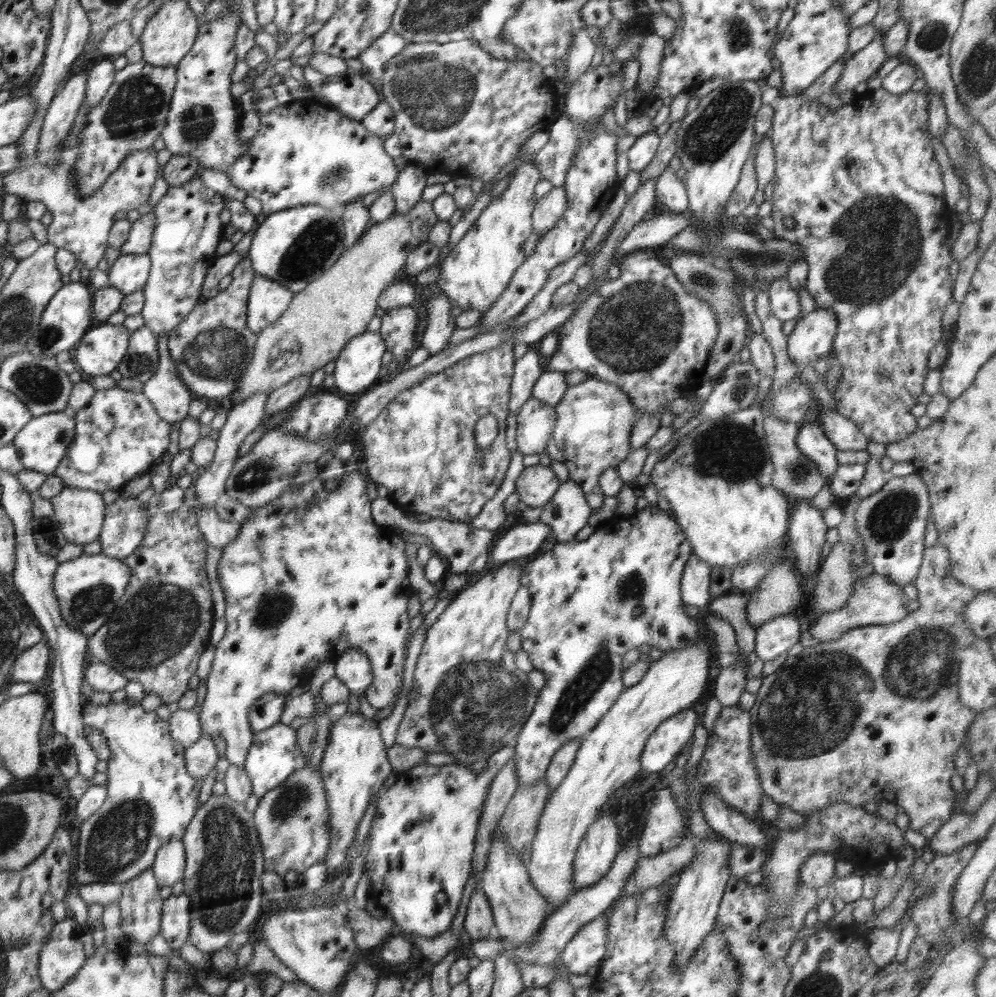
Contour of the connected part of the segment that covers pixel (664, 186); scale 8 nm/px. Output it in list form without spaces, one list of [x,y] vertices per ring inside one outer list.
[[[667,167],[656,178],[656,200],[662,202],[670,213],[682,213],[688,208],[688,195],[685,184],[676,173]]]

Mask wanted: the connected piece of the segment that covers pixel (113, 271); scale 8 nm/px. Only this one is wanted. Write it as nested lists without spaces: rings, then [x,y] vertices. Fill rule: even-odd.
[[[147,254],[121,255],[107,271],[110,286],[121,290],[124,295],[142,290],[151,269]]]

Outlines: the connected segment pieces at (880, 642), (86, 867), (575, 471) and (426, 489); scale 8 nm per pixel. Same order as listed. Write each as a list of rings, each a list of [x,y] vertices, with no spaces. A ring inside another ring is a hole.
[[[937,542],[930,548],[925,548],[917,579],[913,582],[920,596],[918,610],[908,613],[906,618],[885,625],[868,625],[850,628],[831,641],[816,641],[815,645],[803,648],[797,656],[790,655],[784,664],[768,676],[762,677],[762,685],[756,694],[755,705],[749,710],[751,716],[750,750],[753,750],[754,766],[758,771],[758,780],[763,791],[777,804],[782,804],[801,815],[822,812],[833,802],[847,802],[850,806],[862,806],[870,800],[878,804],[882,800],[892,802],[896,808],[901,808],[909,816],[909,831],[918,831],[928,840],[954,814],[954,796],[952,779],[955,772],[954,756],[962,747],[965,732],[975,719],[977,711],[959,702],[957,680],[959,677],[959,662],[955,657],[958,650],[965,649],[978,640],[971,632],[969,622],[965,622],[962,611],[976,598],[976,592],[971,586],[957,581],[950,572],[949,552],[946,547]]]
[[[122,701],[120,703],[108,703],[107,705],[92,705],[85,702],[81,713],[84,724],[100,730],[102,735],[104,735],[104,737],[107,739],[107,742],[110,744],[110,756],[107,760],[107,783],[105,785],[108,796],[106,797],[105,804],[102,805],[92,817],[87,818],[80,826],[80,835],[78,840],[78,862],[76,863],[77,873],[75,874],[75,882],[79,886],[101,882],[123,883],[140,876],[140,874],[144,873],[146,869],[149,869],[155,861],[155,856],[158,852],[158,849],[160,846],[164,845],[165,842],[168,842],[170,839],[181,840],[182,835],[185,833],[186,827],[190,824],[193,816],[200,808],[197,800],[198,795],[200,794],[200,788],[202,788],[203,779],[197,778],[197,776],[190,776],[186,772],[184,753],[185,747],[183,744],[180,744],[180,742],[171,738],[168,722],[158,717],[158,715],[156,715],[156,711],[151,710],[148,712],[147,710],[144,710],[144,707],[141,704],[133,704]]]
[[[589,377],[579,384],[569,386],[560,402],[554,407],[556,424],[550,440],[546,443],[544,453],[550,456],[552,462],[564,463],[568,469],[568,479],[582,487],[582,493],[584,493],[592,512],[600,509],[604,502],[605,495],[598,487],[598,480],[600,480],[602,472],[606,468],[616,468],[632,452],[629,447],[629,438],[636,420],[634,418],[636,410],[631,405],[629,398],[630,396],[622,392],[615,384]]]
[[[502,344],[492,350],[472,354],[462,359],[460,362],[454,363],[453,366],[445,368],[444,370],[427,376],[422,382],[414,386],[404,389],[398,393],[396,398],[393,398],[383,409],[382,412],[365,426],[364,436],[362,436],[364,444],[364,456],[366,456],[365,468],[368,469],[368,479],[372,479],[372,483],[382,485],[388,489],[388,498],[394,503],[406,516],[414,516],[420,514],[427,514],[432,519],[442,518],[443,520],[450,520],[452,522],[466,522],[470,523],[478,514],[480,514],[482,507],[498,492],[498,488],[502,485],[506,472],[508,471],[511,462],[511,452],[506,447],[506,418],[509,414],[508,405],[510,398],[510,387],[513,379],[513,366],[515,360],[513,355],[513,347],[510,344]],[[492,414],[497,418],[498,422],[498,436],[487,452],[482,453],[475,443],[474,427],[476,422],[486,416]]]

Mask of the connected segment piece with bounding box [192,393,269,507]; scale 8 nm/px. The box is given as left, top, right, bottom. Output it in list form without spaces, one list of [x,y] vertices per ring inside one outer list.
[[[268,393],[251,394],[248,398],[234,403],[233,407],[229,410],[226,423],[219,430],[219,437],[215,440],[217,445],[214,460],[212,460],[212,464],[206,468],[206,472],[194,482],[192,487],[194,488],[194,493],[196,493],[196,501],[198,501],[200,505],[214,507],[216,501],[225,493],[226,480],[228,480],[230,472],[235,469],[236,462],[240,458],[238,452],[240,446],[242,446],[242,442],[246,440],[248,434],[254,432],[256,427],[262,425],[264,422],[263,416],[268,395]]]

